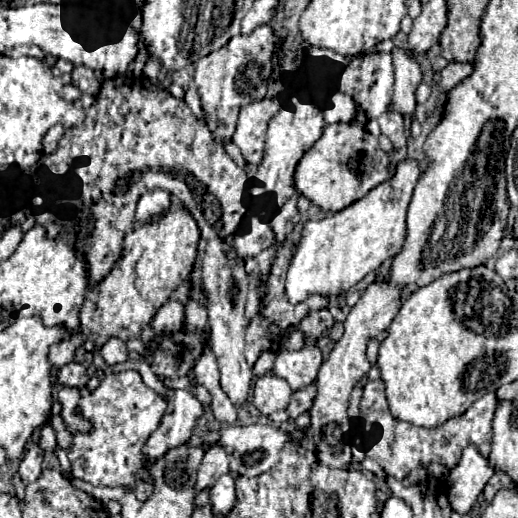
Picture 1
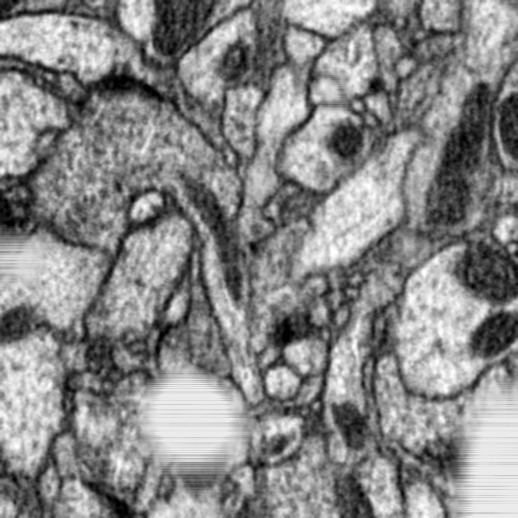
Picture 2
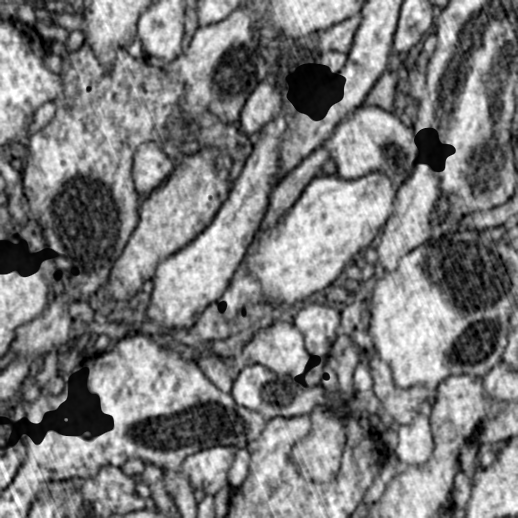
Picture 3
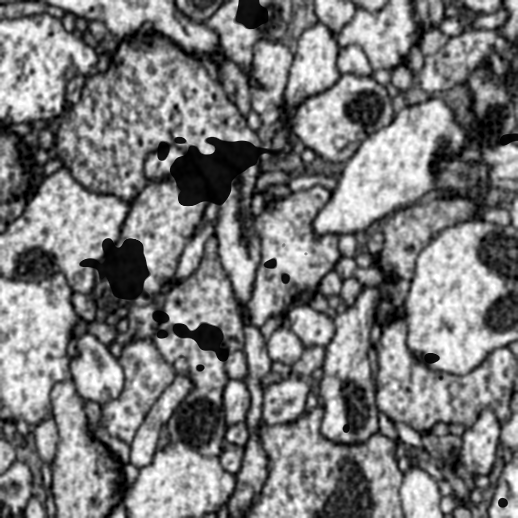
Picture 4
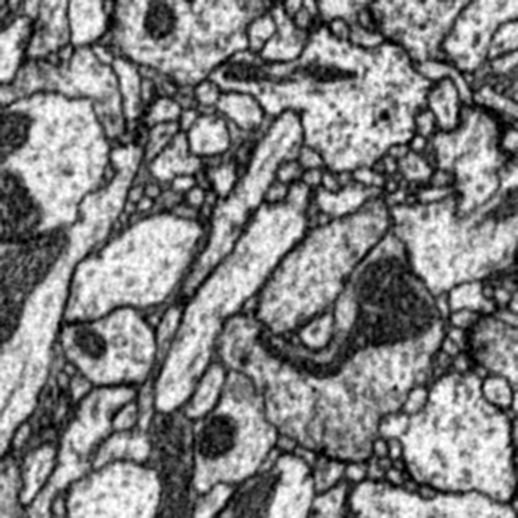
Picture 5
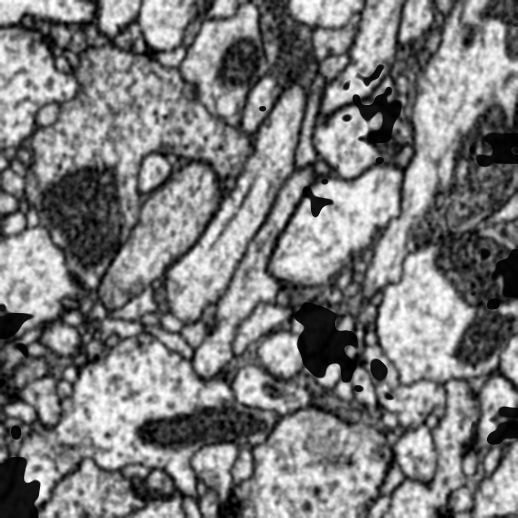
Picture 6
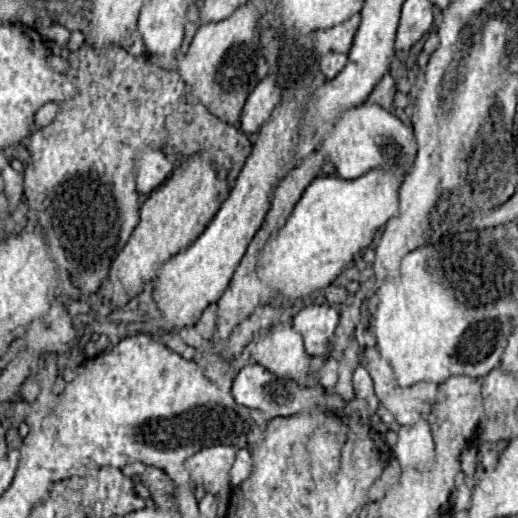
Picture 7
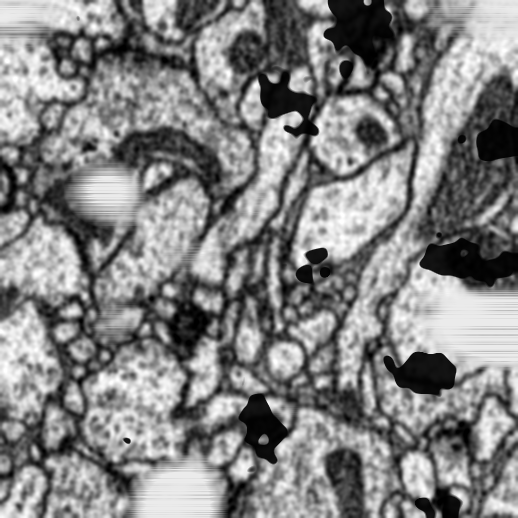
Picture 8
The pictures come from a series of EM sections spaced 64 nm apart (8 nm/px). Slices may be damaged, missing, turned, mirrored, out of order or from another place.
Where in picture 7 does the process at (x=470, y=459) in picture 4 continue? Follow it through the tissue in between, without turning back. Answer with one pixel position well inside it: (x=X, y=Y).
(x=501, y=393)

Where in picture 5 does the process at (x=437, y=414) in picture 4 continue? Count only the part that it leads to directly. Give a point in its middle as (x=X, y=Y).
(x=82, y=75)

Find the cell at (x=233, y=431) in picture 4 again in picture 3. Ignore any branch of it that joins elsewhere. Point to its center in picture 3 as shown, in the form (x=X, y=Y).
(x=238, y=472)

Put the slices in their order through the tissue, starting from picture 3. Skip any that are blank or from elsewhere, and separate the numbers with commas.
3, 7, 6, 5, 8, 1, 2, 4

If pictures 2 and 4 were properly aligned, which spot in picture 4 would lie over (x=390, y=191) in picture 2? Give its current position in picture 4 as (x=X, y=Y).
(x=410, y=164)

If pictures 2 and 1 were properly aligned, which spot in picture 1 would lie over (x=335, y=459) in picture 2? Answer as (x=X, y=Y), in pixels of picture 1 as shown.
(x=315, y=477)

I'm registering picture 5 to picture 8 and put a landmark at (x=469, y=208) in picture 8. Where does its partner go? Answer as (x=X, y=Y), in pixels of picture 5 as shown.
(x=8, y=264)

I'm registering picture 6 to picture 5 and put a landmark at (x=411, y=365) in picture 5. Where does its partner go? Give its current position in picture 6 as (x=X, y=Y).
(x=57, y=150)

